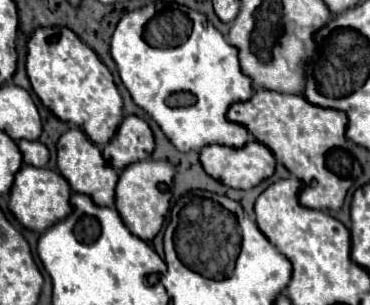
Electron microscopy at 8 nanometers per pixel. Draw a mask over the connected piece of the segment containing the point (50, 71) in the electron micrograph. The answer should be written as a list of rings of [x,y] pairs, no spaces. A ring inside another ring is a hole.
[[[67,27],[35,29],[27,41],[27,77],[41,103],[65,123],[73,123],[99,147],[107,145],[123,119],[123,101],[113,83],[113,75],[99,61],[97,53],[87,47]]]

